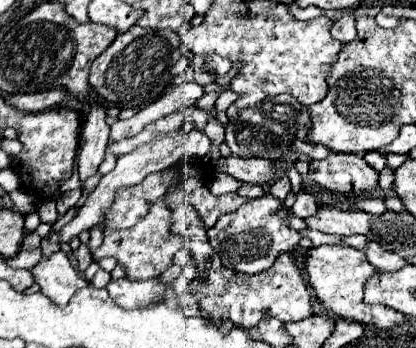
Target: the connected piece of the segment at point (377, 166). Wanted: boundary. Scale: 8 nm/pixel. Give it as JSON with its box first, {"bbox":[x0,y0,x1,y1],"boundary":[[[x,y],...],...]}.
{"bbox":[364,152,386,172],"boundary":[[[368,152],[368,154],[364,156],[364,160],[366,160],[376,172],[380,172],[380,170],[386,166],[386,158],[384,158],[382,152]]]}

